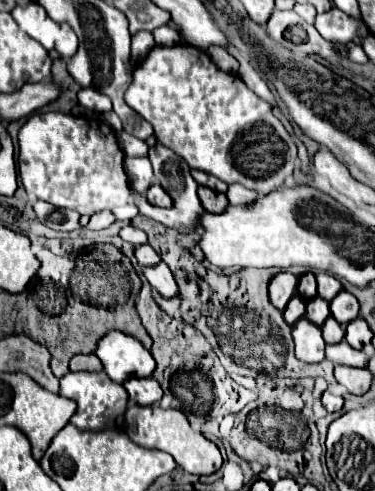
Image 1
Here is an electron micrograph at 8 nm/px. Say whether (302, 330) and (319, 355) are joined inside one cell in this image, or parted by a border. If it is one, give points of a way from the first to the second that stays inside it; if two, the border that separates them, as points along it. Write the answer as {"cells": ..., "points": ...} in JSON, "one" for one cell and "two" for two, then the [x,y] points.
{"cells":"one","points":[[318,355]]}

